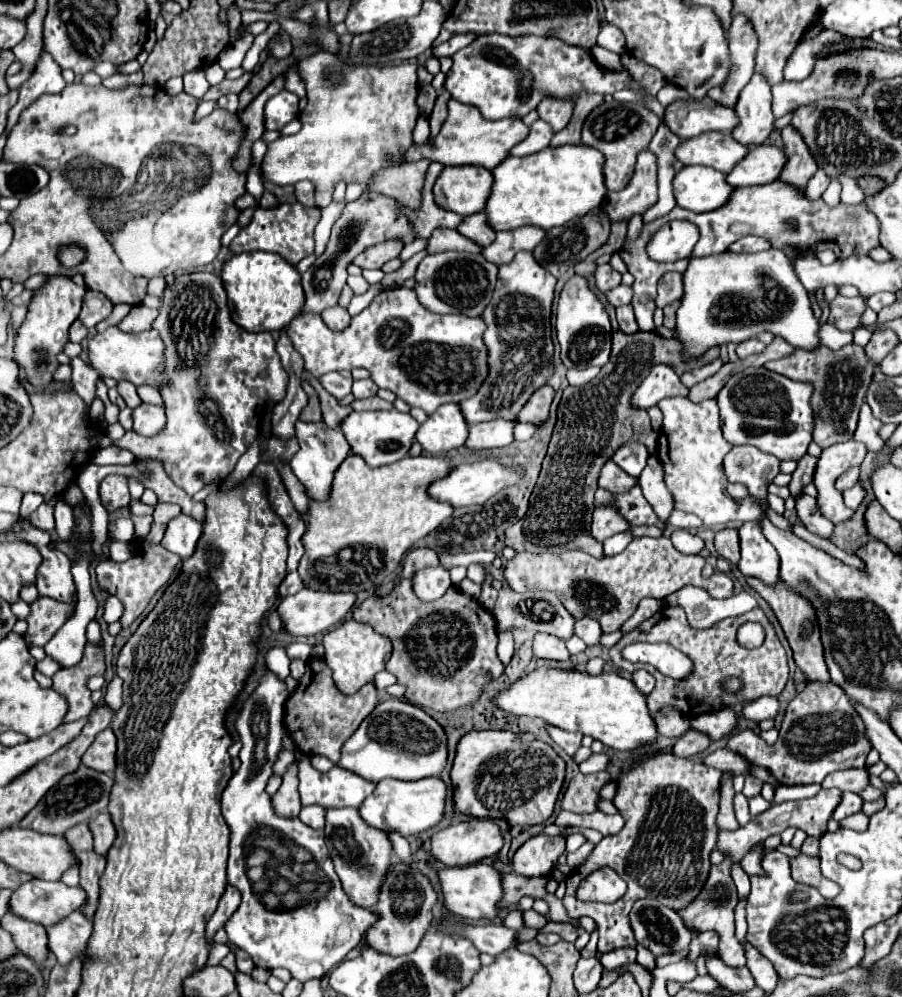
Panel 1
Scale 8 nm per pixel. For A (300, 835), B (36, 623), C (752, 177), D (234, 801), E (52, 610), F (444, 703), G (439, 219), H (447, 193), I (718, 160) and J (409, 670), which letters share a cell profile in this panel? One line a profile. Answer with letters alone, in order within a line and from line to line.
A D
B E
C
F J
G
H
I

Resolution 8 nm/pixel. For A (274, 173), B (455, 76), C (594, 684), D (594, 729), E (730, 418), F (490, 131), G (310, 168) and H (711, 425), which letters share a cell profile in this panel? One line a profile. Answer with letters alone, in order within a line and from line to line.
A G
B
C D
E
F
H

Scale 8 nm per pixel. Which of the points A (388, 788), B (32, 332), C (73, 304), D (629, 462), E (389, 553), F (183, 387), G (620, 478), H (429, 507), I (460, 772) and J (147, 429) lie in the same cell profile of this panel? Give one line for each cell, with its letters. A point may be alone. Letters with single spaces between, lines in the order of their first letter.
A
B C
D
E H
F
G
I
J

